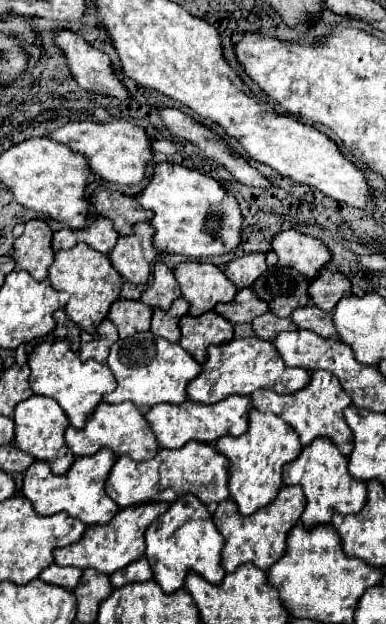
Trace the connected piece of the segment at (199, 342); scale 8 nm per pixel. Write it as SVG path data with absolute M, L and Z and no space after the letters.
M208 311L200 317L184 315L180 317L180 331L182 339L180 345L198 361L206 361L208 345L222 345L232 341L232 327L230 323L214 311Z

